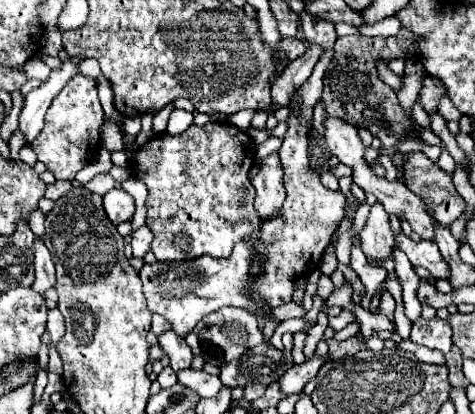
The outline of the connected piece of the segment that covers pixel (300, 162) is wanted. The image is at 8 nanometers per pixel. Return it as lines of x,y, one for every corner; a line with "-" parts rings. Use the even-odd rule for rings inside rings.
300,16
300,18
302,18
300,22
302,22
304,38
310,44
324,46
324,50
328,50
328,54
324,54
324,58
320,58
320,62
314,66
312,76
308,78
308,82
304,82
304,86
300,86
300,94
304,98
302,120
296,120
292,116
288,118
288,132
284,136
284,144
280,148
280,160
282,160
282,168
284,168
284,188
288,192
286,202
282,206
282,214
278,214
274,220
270,218
268,222
262,222
260,230
256,232
256,240
254,240
254,246
258,248
260,260
262,260
262,274
258,276
254,286
260,290
260,294
268,300
268,304
272,308
288,304
292,300
294,282
300,276
306,276
320,266
320,258
322,258
326,246
330,244
332,234
338,230
338,226
344,218
344,204
346,204
346,196
340,190
338,192
328,190
326,186
320,184
318,176
310,174
310,160
308,160
308,130
310,130
310,122
312,122
312,108
322,96
322,76
334,54
332,46
338,36
334,32
332,22
326,22
322,18
310,20
308,16

